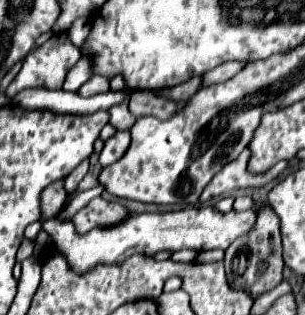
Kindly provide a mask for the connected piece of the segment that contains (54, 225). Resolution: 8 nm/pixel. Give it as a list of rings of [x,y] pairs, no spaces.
[[[199,205],[183,208],[177,212],[145,212],[145,214],[131,214],[117,226],[111,228],[95,228],[89,234],[77,234],[75,226],[69,220],[49,219],[42,223],[42,229],[51,237],[53,244],[67,256],[69,264],[77,272],[87,272],[99,262],[103,264],[117,264],[127,260],[133,254],[147,254],[153,256],[161,250],[177,252],[181,248],[193,250],[227,250],[233,238],[239,238],[253,226],[255,210],[245,212],[227,212],[221,214],[213,206]]]

